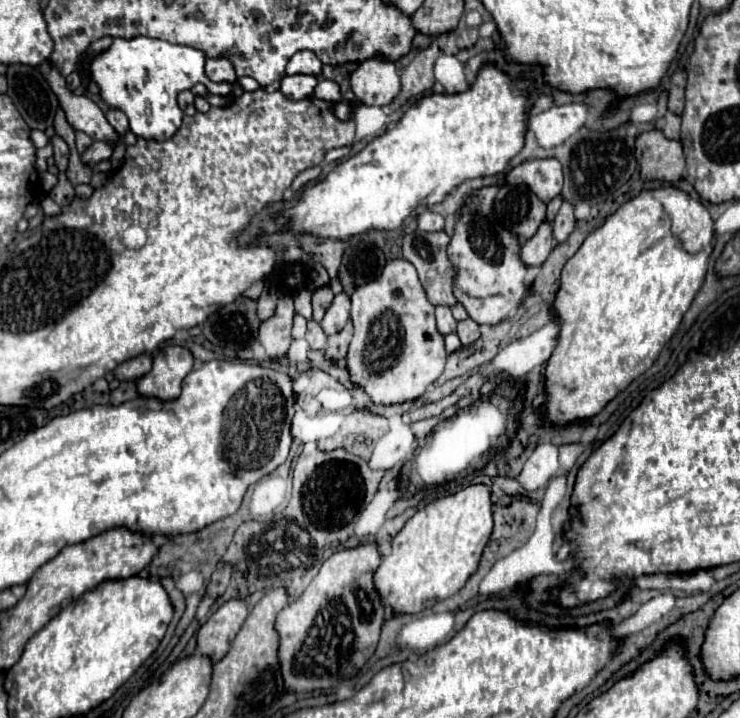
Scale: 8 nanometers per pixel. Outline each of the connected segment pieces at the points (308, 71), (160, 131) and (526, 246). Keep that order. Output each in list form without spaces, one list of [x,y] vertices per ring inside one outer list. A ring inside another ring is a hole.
[[[301,51],[301,53],[295,53],[287,65],[287,75],[315,75],[315,77],[321,77],[321,61],[317,59],[315,53],[309,53],[309,51]]]
[[[151,37],[113,39],[111,47],[101,51],[91,61],[91,81],[99,85],[101,99],[115,109],[121,109],[131,125],[131,131],[143,139],[169,139],[181,127],[183,111],[177,105],[177,95],[191,89],[197,83],[209,83],[205,77],[205,55],[187,45],[173,45],[169,41]],[[145,105],[151,105],[151,113],[145,113]]]
[[[543,223],[541,229],[533,235],[533,241],[525,241],[521,247],[521,261],[527,267],[537,267],[543,265],[545,259],[549,257],[549,253],[555,247],[555,239],[551,233],[551,223]]]

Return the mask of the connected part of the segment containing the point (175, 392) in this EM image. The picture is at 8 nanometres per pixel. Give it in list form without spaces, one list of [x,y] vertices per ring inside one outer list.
[[[169,345],[155,355],[151,373],[137,379],[137,391],[143,397],[173,401],[179,397],[181,381],[191,369],[193,369],[191,351],[185,347]]]

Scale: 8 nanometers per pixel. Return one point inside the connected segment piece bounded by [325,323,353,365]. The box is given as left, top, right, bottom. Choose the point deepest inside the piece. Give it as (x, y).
(337, 344)

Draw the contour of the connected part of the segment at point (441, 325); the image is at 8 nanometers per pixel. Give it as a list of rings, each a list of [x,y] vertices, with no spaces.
[[[435,307],[435,317],[437,317],[437,329],[441,335],[449,335],[455,331],[457,327],[457,321],[453,319],[451,315],[451,309],[449,307]]]

